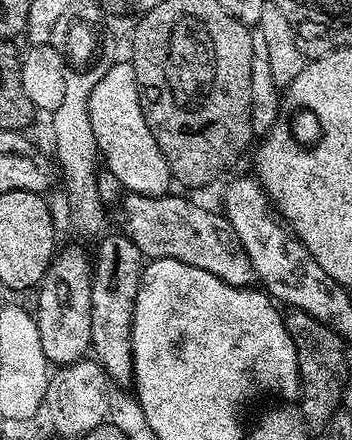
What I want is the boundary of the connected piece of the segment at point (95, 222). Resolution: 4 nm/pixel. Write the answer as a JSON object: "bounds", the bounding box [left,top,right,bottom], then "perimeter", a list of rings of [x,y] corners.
{"bounds":[51,22,116,238],"perimeter":[[[78,22],[69,29],[62,47],[66,71],[64,75],[64,100],[51,114],[55,160],[59,166],[62,185],[68,193],[70,223],[82,237],[97,238],[100,234],[111,232],[108,221],[109,213],[102,204],[98,193],[97,175],[100,170],[100,154],[96,137],[92,130],[92,121],[88,116],[88,99],[92,88],[104,77],[108,67],[116,60],[114,39],[103,35],[91,22]]]}

